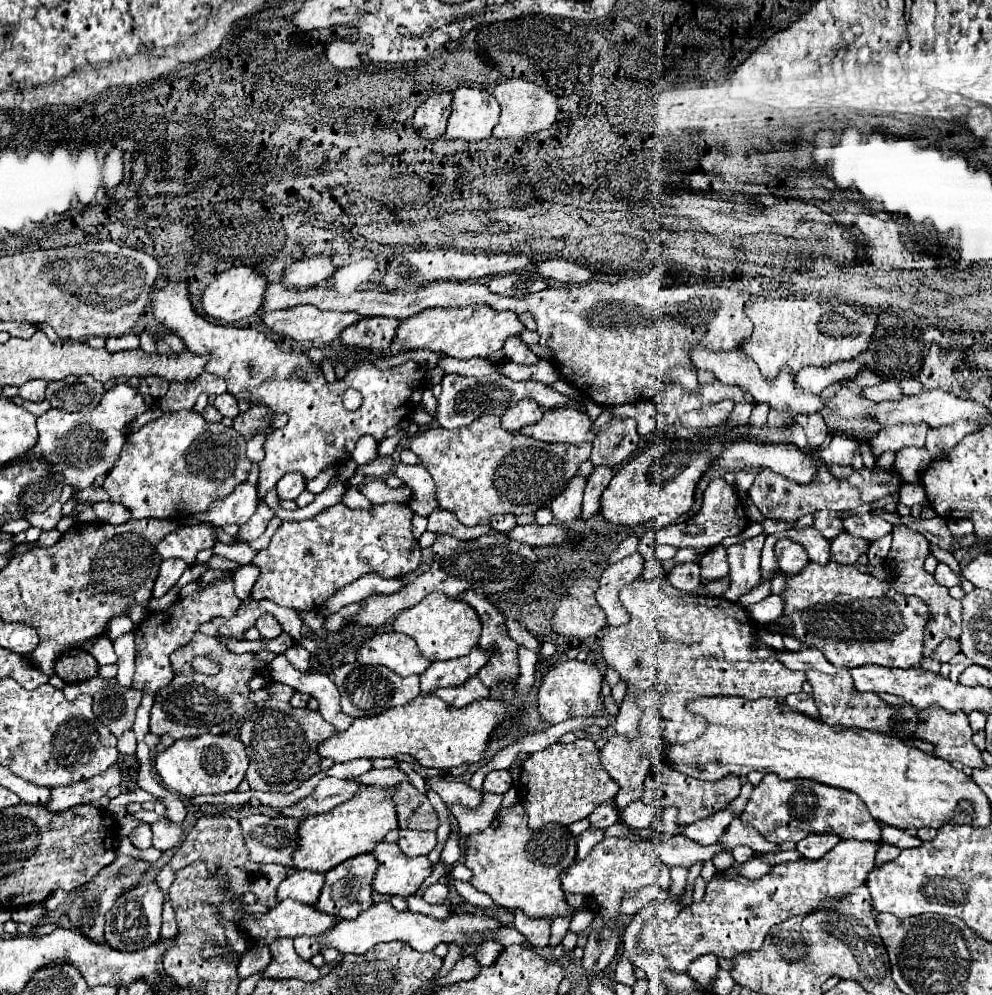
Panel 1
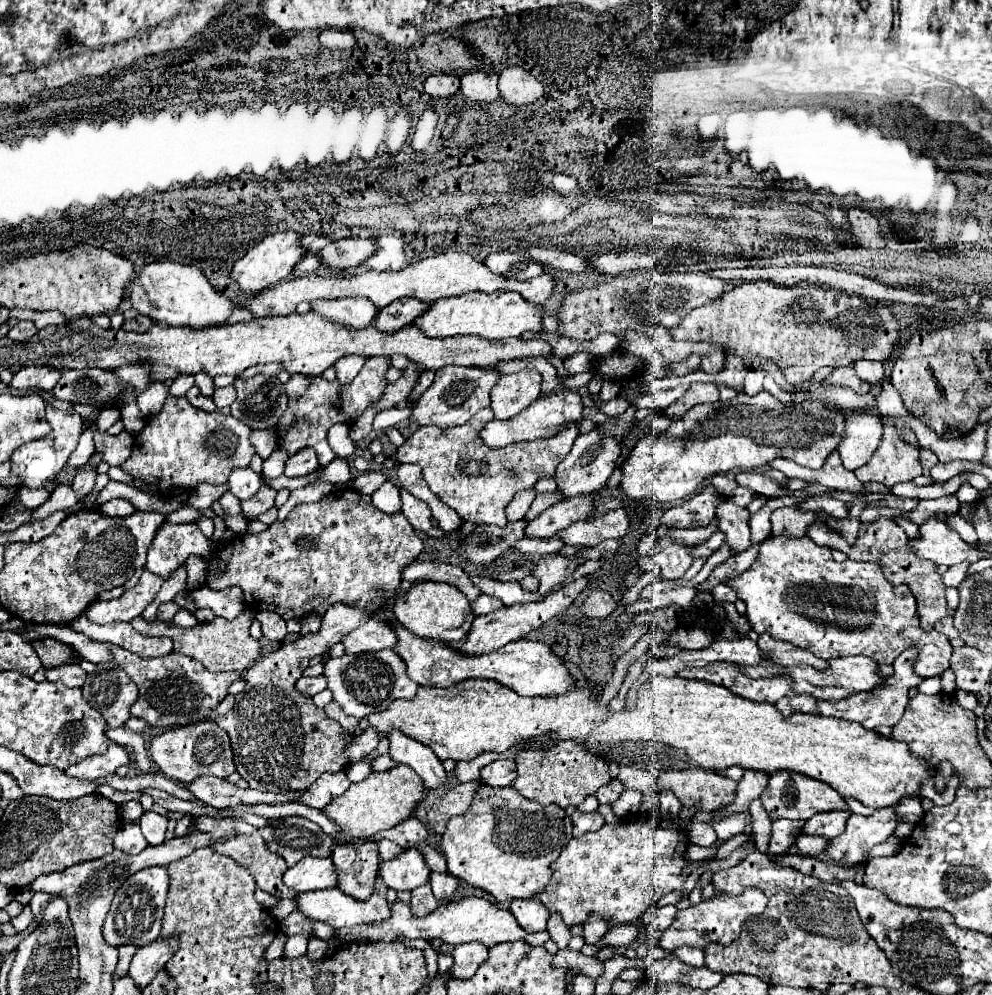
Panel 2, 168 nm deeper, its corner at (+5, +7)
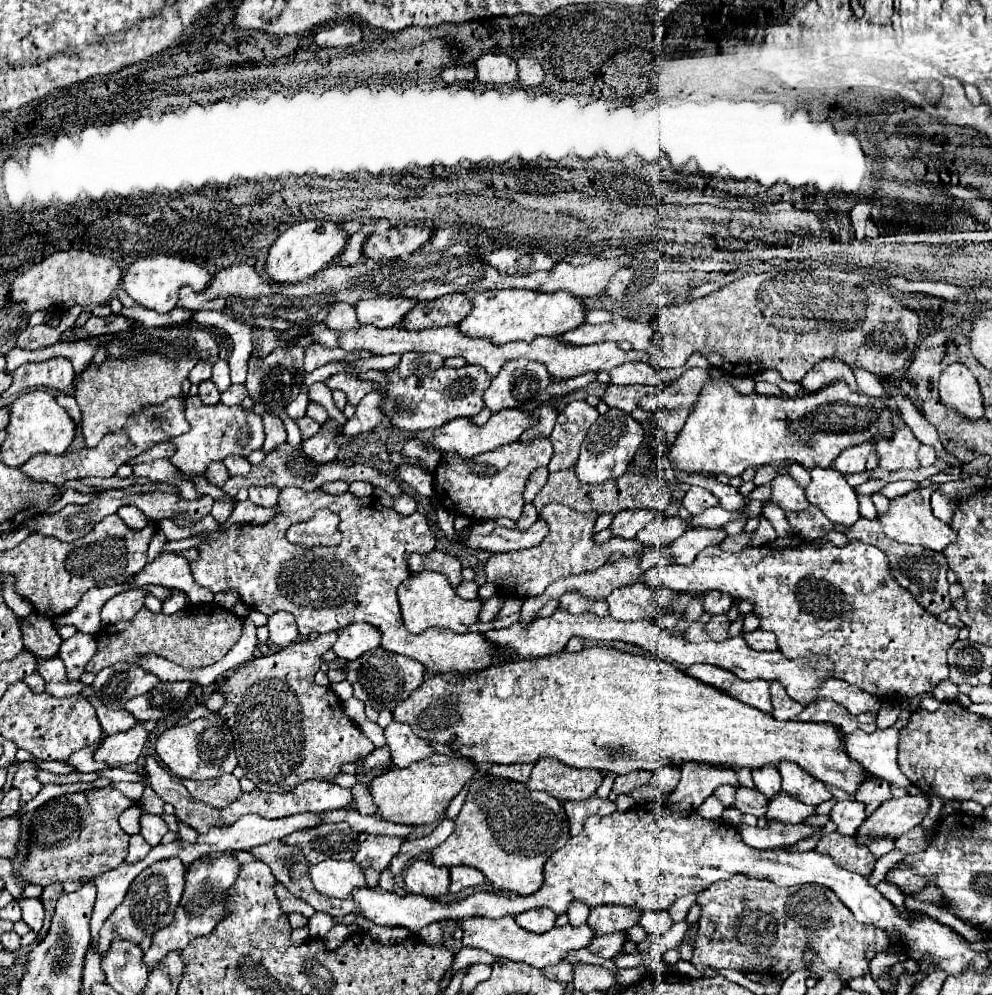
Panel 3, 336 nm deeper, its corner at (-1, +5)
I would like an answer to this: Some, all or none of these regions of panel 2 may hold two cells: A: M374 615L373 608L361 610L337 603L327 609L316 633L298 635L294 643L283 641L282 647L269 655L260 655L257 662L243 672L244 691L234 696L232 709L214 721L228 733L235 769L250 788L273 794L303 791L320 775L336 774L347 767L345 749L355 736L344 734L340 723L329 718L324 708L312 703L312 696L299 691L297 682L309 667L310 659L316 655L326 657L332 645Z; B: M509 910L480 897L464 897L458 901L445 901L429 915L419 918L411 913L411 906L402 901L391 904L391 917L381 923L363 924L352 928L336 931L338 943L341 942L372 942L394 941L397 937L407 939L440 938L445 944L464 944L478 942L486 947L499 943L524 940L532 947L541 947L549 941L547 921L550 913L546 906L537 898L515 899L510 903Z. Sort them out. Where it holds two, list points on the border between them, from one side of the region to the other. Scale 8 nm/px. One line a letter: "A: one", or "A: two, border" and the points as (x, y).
A: one
B: two, border (510, 910), (510, 914), (528, 932), (546, 930)

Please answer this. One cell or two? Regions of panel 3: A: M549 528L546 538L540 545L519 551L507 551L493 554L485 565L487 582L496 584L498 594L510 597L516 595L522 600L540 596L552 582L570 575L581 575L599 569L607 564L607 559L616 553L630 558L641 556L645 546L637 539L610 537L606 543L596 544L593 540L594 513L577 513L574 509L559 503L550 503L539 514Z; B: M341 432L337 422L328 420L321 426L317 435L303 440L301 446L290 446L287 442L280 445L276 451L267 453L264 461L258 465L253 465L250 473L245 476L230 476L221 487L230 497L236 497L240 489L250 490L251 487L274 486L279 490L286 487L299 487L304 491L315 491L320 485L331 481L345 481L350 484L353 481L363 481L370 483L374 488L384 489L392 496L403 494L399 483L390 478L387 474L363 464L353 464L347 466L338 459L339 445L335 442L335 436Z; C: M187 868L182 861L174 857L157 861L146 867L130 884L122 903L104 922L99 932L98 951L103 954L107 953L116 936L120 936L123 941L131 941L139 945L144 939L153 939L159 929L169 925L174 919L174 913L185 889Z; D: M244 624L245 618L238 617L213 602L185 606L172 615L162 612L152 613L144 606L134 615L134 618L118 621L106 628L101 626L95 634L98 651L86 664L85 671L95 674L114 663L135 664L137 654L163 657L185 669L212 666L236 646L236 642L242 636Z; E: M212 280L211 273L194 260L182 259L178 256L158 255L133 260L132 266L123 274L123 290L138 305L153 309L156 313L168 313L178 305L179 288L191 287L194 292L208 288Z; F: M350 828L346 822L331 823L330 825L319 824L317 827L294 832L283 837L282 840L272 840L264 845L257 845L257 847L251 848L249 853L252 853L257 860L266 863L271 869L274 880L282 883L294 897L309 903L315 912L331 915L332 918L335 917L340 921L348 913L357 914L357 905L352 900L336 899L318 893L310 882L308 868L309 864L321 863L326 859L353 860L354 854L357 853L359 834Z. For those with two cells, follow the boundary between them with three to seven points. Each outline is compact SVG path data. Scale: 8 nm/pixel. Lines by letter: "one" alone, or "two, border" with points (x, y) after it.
A: one
B: two, border (301, 446), (301, 450), (307, 456), (320, 464), (337, 459)
C: one
D: one
E: one
F: two, border (281, 842), (298, 848), (309, 863)

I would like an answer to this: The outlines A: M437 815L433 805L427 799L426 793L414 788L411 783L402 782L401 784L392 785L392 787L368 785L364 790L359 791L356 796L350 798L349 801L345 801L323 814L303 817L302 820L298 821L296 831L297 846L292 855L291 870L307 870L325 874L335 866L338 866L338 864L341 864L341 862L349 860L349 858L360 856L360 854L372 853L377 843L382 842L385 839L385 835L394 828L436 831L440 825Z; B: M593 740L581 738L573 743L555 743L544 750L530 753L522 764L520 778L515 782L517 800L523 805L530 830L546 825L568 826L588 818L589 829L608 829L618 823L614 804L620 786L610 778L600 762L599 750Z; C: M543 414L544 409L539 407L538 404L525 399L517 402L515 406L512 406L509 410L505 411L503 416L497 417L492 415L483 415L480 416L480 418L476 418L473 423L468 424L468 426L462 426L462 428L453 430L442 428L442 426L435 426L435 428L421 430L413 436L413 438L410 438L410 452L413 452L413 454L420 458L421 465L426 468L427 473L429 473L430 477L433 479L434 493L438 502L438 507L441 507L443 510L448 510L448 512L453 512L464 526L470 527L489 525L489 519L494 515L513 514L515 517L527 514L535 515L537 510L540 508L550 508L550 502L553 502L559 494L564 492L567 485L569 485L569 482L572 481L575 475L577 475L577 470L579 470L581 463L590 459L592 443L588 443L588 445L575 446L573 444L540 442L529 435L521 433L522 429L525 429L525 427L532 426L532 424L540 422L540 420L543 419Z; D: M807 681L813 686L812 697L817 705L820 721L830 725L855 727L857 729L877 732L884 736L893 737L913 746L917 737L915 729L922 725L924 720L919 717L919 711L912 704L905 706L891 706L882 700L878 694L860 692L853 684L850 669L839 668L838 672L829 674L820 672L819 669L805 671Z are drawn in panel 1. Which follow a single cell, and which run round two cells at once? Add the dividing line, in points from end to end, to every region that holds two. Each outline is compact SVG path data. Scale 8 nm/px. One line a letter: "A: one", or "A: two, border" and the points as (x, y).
A: two, border (392, 787), (389, 795), (398, 826)
B: two, border (613, 802), (599, 804), (588, 817)
C: two, border (500, 417), (500, 423), (505, 429), (520, 432)
D: one

